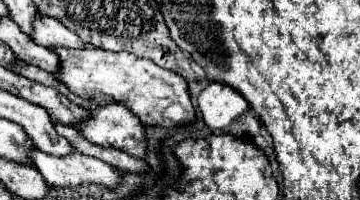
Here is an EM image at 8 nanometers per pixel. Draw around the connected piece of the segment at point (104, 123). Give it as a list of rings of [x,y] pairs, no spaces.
[[[104,103],[88,107],[88,113],[92,113],[92,121],[76,127],[88,141],[104,147],[118,147],[132,157],[144,157],[144,125],[132,117],[132,111],[124,105]]]

